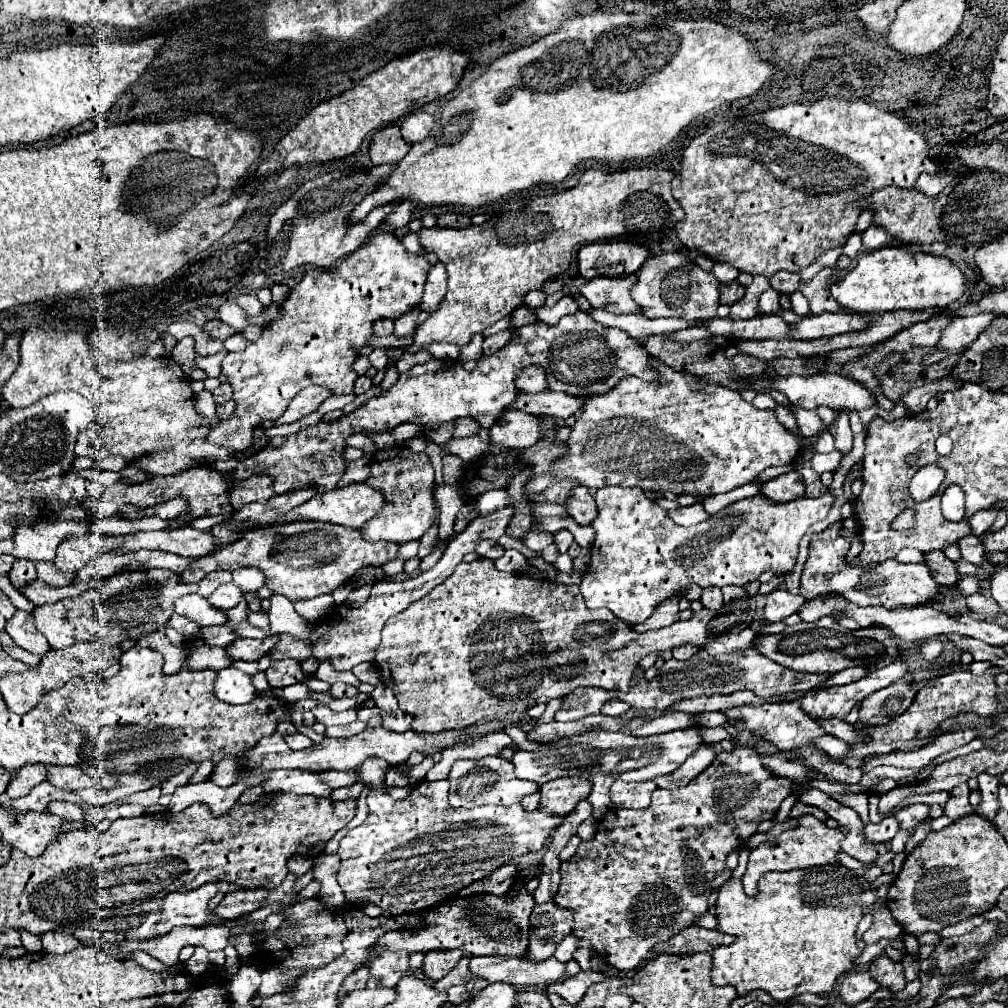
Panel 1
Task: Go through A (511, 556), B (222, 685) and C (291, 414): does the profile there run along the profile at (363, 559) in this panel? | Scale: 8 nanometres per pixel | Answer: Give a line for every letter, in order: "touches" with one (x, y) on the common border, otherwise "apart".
A: apart
B: apart
C: apart

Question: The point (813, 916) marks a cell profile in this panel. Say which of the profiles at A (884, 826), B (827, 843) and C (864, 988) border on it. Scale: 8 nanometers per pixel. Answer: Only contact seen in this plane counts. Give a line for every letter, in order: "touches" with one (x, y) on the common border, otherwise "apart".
A: apart
B: touches (802, 868)
C: touches (844, 975)

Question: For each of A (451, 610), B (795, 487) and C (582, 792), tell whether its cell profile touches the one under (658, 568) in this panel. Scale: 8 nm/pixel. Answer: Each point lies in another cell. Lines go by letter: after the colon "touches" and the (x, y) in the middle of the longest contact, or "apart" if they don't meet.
A: touches (602, 607)
B: touches (779, 501)
C: apart

